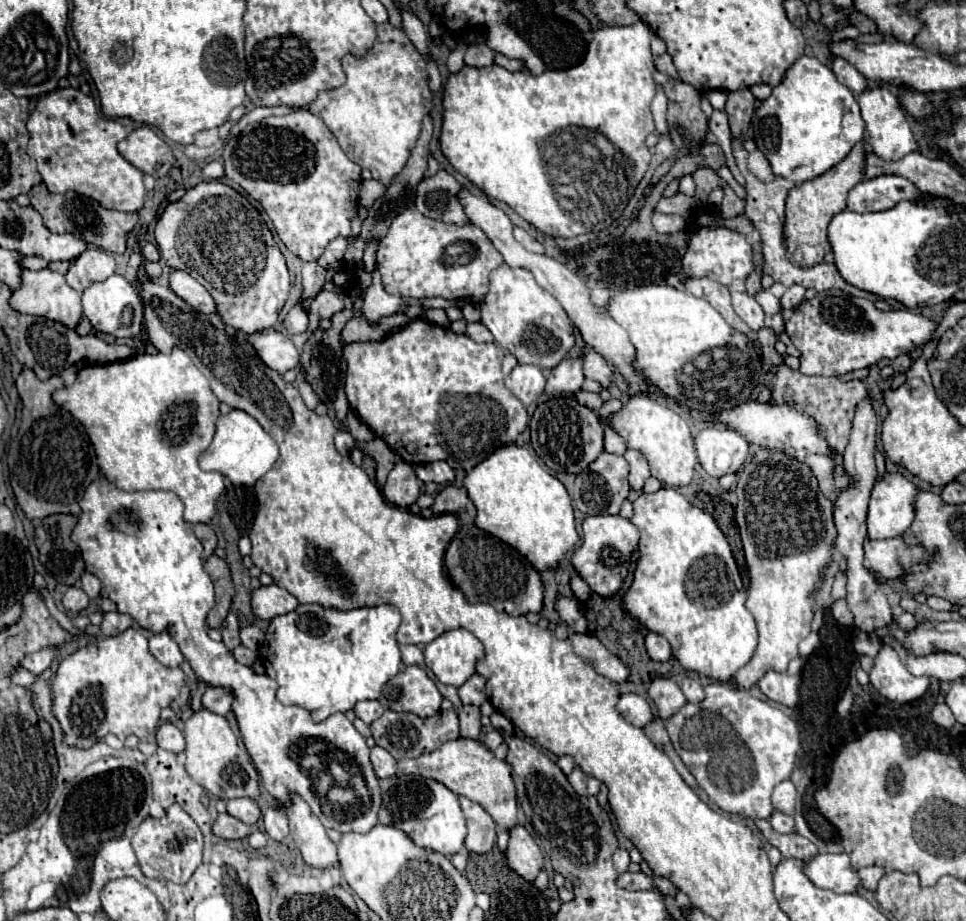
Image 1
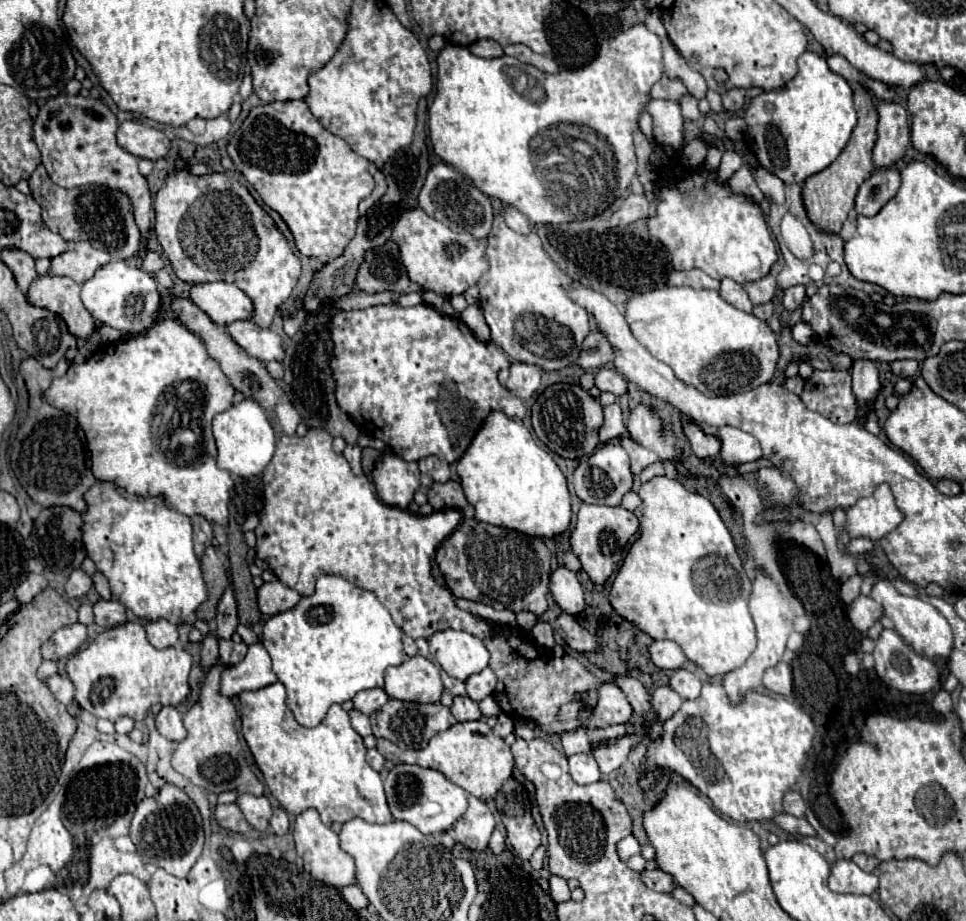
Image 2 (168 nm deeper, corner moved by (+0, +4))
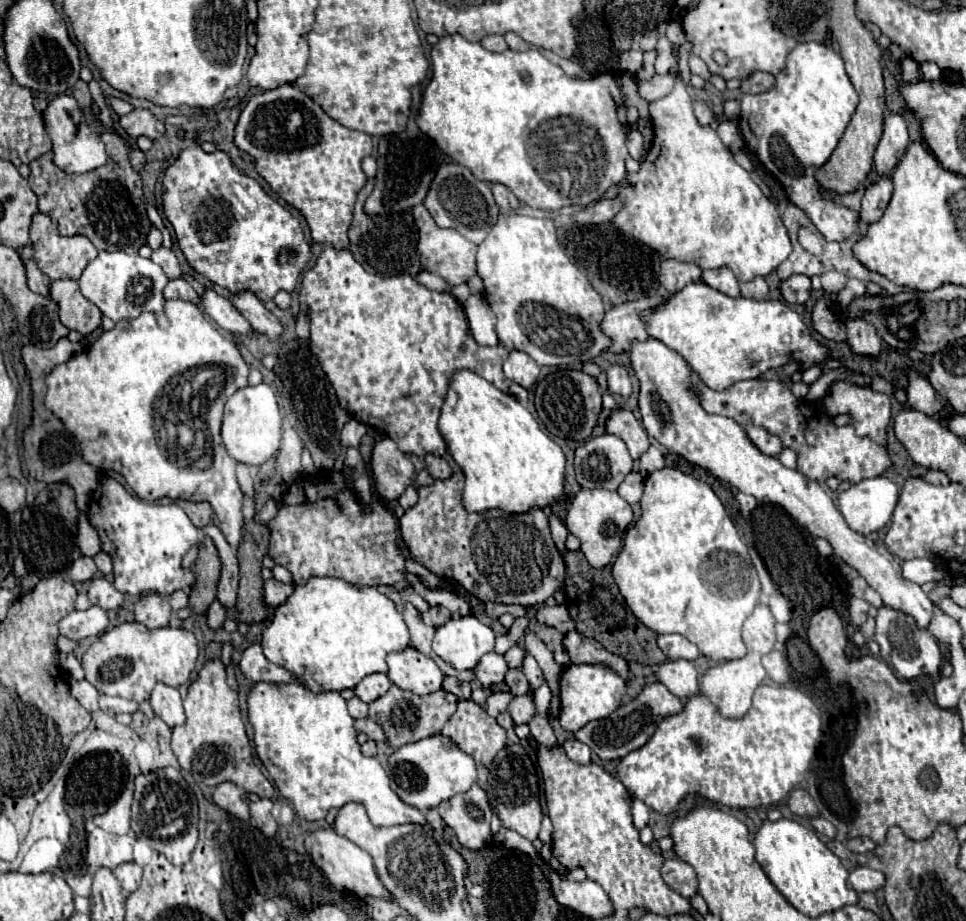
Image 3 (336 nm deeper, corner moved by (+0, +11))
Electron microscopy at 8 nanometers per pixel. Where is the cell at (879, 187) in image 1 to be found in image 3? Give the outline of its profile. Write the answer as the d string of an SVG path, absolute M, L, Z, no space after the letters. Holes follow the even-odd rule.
M879 176L877 180L873 180L861 198L861 222L871 224L879 220L891 200L891 194L893 194L891 176Z

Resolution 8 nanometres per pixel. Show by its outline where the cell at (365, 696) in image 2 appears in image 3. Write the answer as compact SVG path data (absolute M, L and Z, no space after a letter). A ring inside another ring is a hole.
M371 674L371 676L365 676L355 686L355 696L369 704L369 702L377 700L379 696L383 696L389 690L389 686L391 686L391 682L389 682L387 674Z

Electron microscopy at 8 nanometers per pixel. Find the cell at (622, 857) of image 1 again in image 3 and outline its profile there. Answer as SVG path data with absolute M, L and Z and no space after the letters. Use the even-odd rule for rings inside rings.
M633 800L631 812L633 812L633 824L635 824L635 828L637 830L645 828L647 826L647 820L649 820L649 808L641 800Z

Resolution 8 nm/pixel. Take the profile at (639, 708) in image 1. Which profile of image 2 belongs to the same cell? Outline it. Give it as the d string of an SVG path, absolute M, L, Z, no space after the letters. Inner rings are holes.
M601 683L599 689L599 699L595 703L595 707L583 707L579 711L579 723L583 727L607 727L607 725L615 725L615 723L627 723L633 709L627 703L627 697L623 695L623 691L619 691L619 687L615 687L613 683Z

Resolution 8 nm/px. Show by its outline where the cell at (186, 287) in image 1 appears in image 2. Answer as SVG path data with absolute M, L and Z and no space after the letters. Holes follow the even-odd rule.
M233 283L193 285L191 301L197 303L219 325L239 319L249 321L253 317L253 301Z

